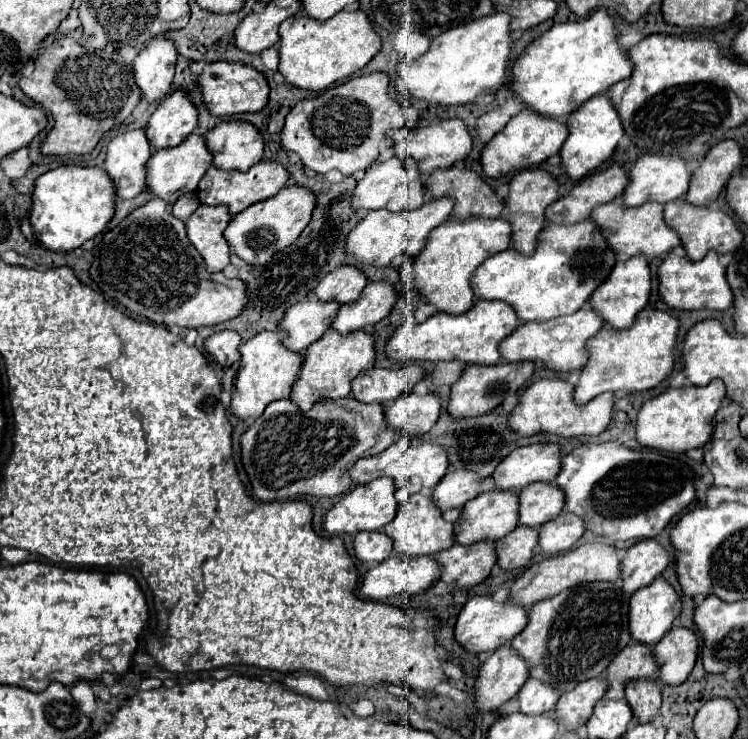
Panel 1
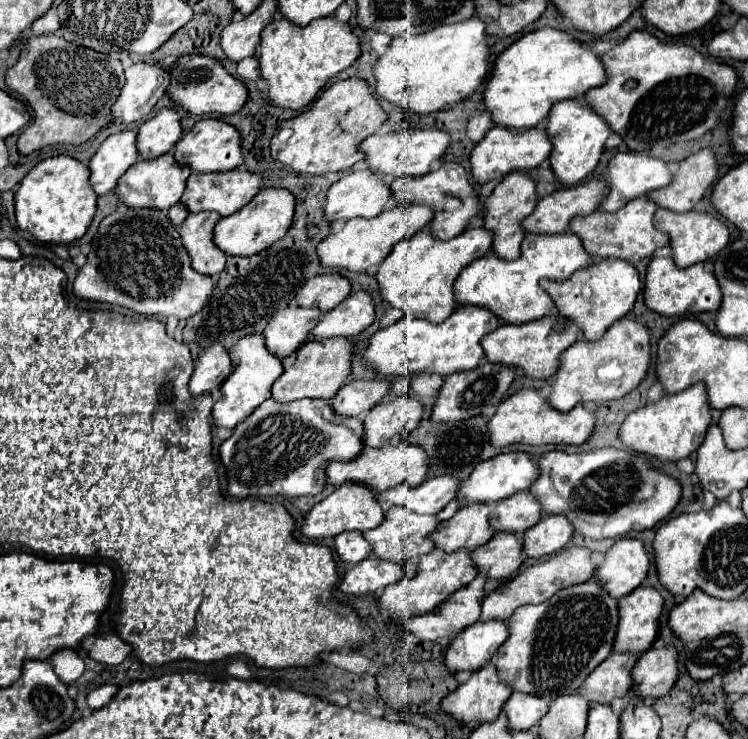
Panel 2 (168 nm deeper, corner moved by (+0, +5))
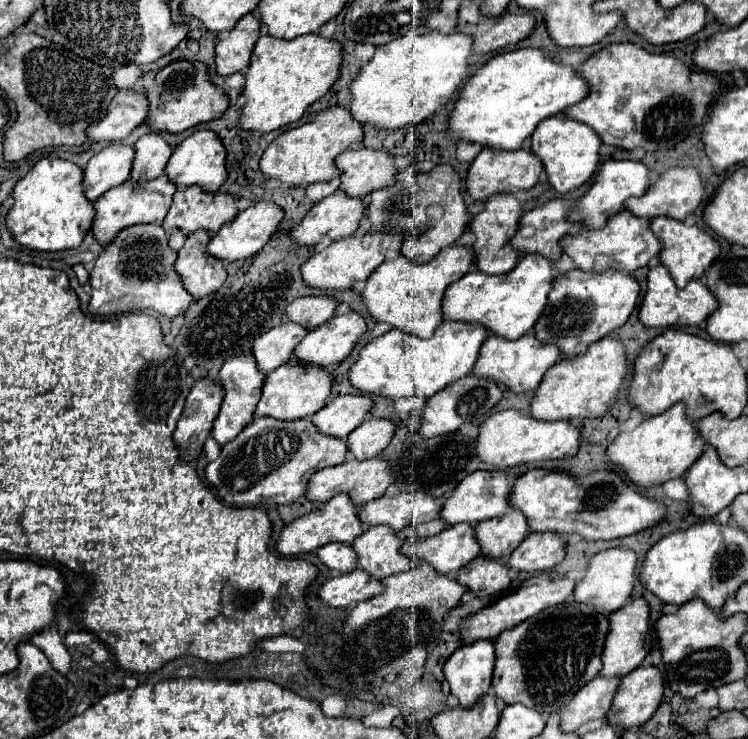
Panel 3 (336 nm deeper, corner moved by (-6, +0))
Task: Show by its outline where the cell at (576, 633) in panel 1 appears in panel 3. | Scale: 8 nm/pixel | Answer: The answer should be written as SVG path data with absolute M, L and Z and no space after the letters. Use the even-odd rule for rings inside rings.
M577 600L551 606L515 628L501 632L495 640L495 696L505 704L521 702L545 718L561 712L591 678L599 676L607 634L609 614L595 610L591 604L579 604Z

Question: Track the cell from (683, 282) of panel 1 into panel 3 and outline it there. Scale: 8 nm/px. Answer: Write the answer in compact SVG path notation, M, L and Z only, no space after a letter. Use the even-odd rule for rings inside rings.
M653 266L647 278L647 294L643 298L639 320L645 326L661 326L661 328L681 328L681 326L697 326L705 322L717 308L717 298L701 280L691 280L685 288L677 288L669 270L665 266Z

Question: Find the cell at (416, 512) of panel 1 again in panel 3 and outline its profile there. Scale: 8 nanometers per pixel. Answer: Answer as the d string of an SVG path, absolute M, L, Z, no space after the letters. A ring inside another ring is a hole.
M371 526L351 544L359 556L359 568L375 578L387 578L411 568L411 556L403 554L405 538L387 526Z

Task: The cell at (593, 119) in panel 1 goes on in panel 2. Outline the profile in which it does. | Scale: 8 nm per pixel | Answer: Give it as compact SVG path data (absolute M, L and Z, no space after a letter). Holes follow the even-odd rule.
M567 99L567 101L555 103L547 115L545 131L553 143L549 163L555 177L563 185L577 185L597 167L599 157L603 153L603 145L611 135L609 125L601 117L597 117L597 113L591 113L591 109L579 99Z

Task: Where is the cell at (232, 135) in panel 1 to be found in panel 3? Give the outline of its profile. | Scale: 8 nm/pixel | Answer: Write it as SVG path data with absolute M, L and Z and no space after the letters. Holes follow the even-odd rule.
M197 130L175 148L173 156L167 162L167 170L165 172L171 178L171 182L175 182L177 186L199 184L207 192L217 192L223 186L223 182L227 180L225 158L227 158L227 150L223 146L221 138L215 132L211 132L211 130Z

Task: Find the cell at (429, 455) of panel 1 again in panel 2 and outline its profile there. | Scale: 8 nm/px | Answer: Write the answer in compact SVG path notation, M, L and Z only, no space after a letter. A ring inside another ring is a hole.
M401 441L397 445L379 447L379 449L365 449L353 461L333 461L333 465L329 465L325 469L325 475L327 475L327 483L331 483L331 485L341 485L345 481L353 481L353 483L363 483L369 489L379 491L379 493L389 487L395 487L399 483L405 483L405 481L410 487L416 487L425 481L425 475L427 475L425 473L425 451L421 447L413 447L405 441Z

